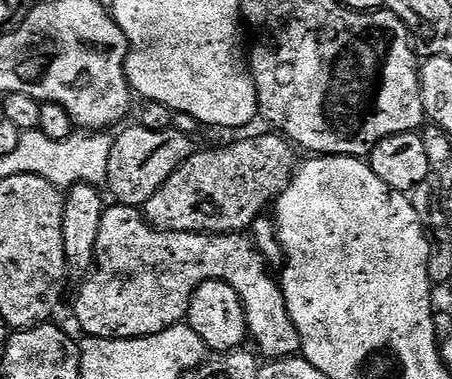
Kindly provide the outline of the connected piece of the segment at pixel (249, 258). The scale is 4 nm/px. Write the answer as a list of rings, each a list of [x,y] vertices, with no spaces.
[[[116,204],[115,206],[105,207],[102,214],[102,226],[98,226],[98,242],[96,243],[96,262],[87,277],[88,280],[80,288],[80,293],[76,296],[76,320],[80,323],[80,328],[88,338],[99,338],[102,340],[137,340],[143,336],[153,336],[162,334],[162,330],[170,330],[170,326],[181,323],[188,315],[190,298],[198,286],[207,280],[221,280],[226,282],[238,294],[242,306],[246,310],[248,319],[248,335],[254,341],[261,357],[268,360],[284,360],[287,356],[295,356],[300,352],[300,335],[290,318],[290,310],[286,306],[284,290],[280,286],[279,279],[270,271],[268,263],[264,261],[264,255],[257,250],[251,239],[244,234],[209,234],[206,232],[164,232],[161,228],[154,228],[144,218],[144,213],[139,207],[126,204]]]

